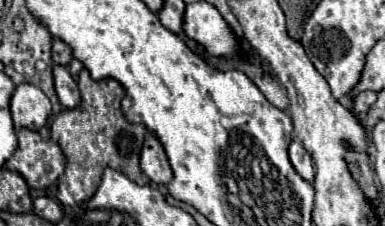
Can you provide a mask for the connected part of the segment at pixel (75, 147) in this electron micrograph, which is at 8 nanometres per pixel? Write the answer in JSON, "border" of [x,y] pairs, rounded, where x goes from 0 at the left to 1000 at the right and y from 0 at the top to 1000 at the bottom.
{"border":[[[216,301],[205,327],[205,398],[210,460],[179,504],[153,504],[132,549],[132,619],[158,646],[174,699],[166,770],[151,796],[145,872],[164,912],[182,916],[226,894],[247,858],[268,743],[278,735],[314,752],[361,823],[387,814],[387,788],[361,743],[361,681],[382,566],[366,549],[335,549],[325,531],[314,496],[314,434],[325,425],[325,389],[294,345],[242,354],[231,310]]]}

